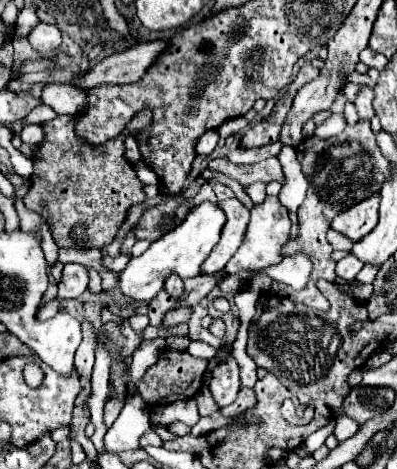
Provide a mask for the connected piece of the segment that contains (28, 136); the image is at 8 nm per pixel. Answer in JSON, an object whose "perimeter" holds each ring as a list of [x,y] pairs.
{"perimeter":[[[39,124],[26,125],[21,131],[21,139],[26,144],[38,145],[44,136],[45,131]]]}

